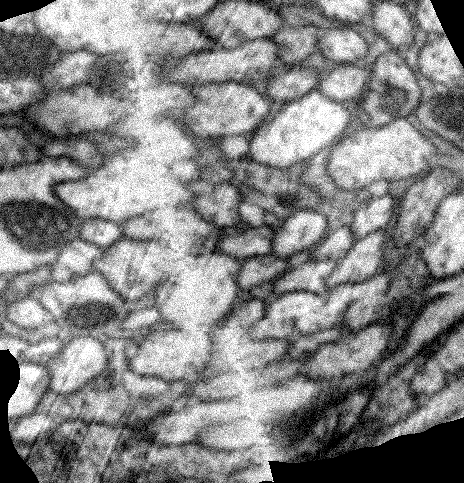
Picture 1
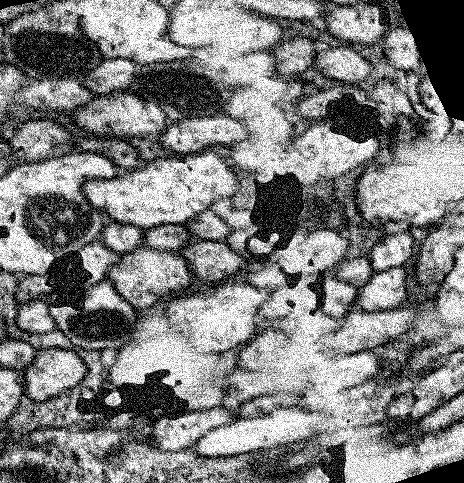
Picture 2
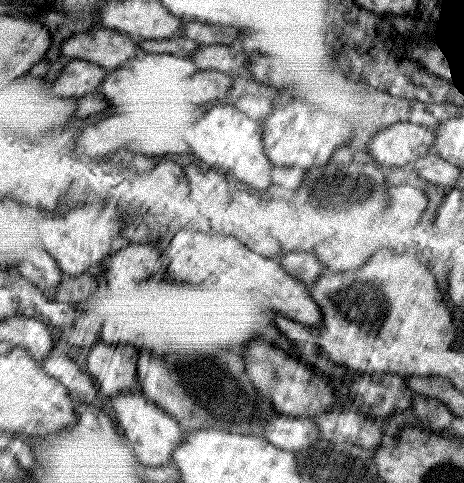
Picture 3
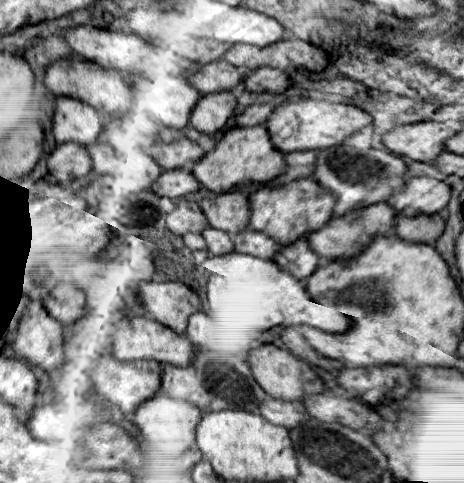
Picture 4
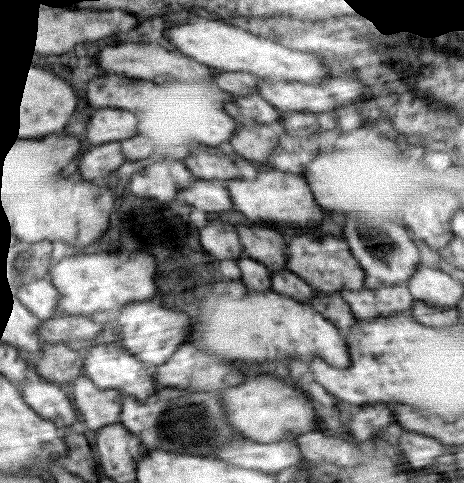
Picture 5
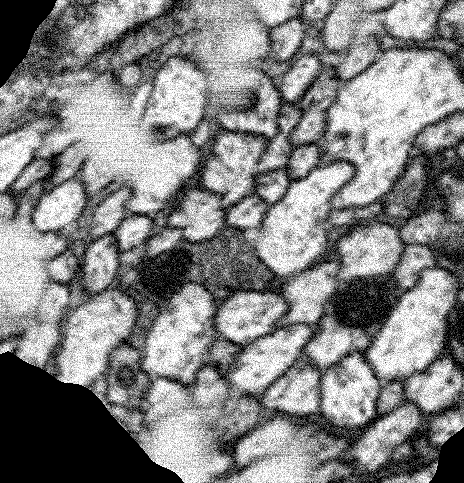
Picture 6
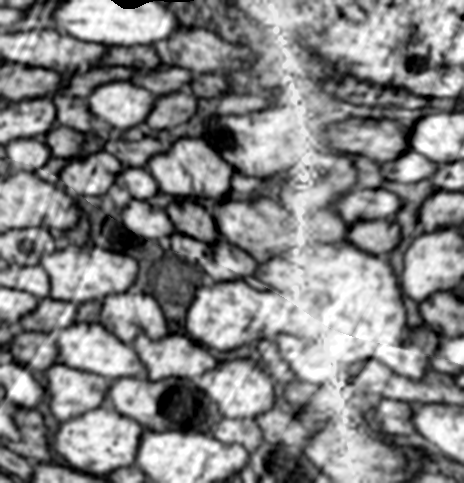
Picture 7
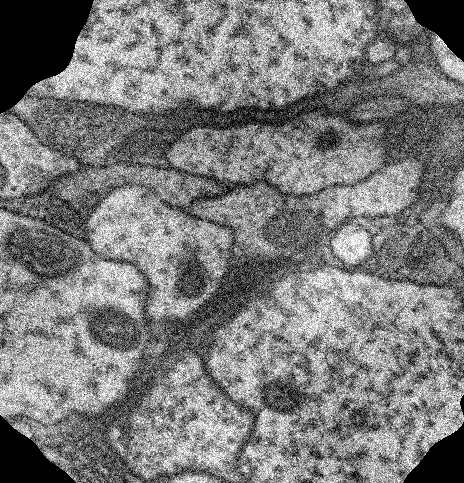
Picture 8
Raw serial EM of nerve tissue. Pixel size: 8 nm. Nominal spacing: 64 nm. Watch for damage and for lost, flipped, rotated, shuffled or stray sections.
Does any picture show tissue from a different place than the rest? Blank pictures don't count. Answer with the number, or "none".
8

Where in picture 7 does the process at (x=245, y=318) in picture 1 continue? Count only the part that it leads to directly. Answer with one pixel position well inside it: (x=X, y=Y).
(x=173, y=109)

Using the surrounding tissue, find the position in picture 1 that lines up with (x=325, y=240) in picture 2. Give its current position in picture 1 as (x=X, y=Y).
(x=310, y=220)

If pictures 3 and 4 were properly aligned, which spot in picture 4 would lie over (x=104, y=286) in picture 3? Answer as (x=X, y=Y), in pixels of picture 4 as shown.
(x=149, y=309)

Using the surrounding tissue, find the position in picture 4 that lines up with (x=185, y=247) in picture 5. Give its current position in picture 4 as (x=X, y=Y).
(x=149, y=226)

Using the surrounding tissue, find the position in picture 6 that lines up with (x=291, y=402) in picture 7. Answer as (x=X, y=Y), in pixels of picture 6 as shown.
(x=396, y=217)

